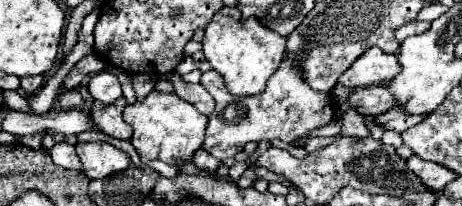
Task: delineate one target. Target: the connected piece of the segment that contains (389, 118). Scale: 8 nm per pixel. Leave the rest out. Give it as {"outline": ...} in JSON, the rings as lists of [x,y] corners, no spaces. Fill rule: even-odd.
{"outline":[[[396,107],[392,111],[386,111],[384,115],[376,117],[378,125],[384,125],[386,129],[394,129],[398,133],[414,127],[416,123],[420,123],[426,115],[404,115],[404,111],[396,111]]]}

